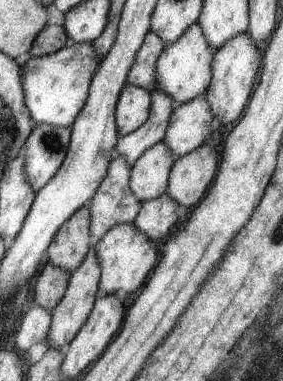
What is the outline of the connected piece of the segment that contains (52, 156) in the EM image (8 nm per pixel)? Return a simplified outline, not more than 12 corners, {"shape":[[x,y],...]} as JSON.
{"shape":[[38,124],[24,150],[40,191],[60,170],[70,127]]}

